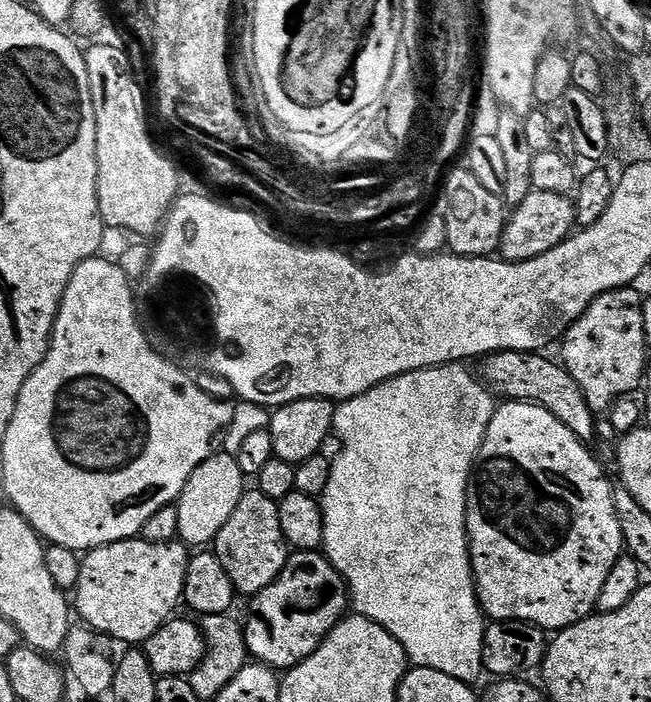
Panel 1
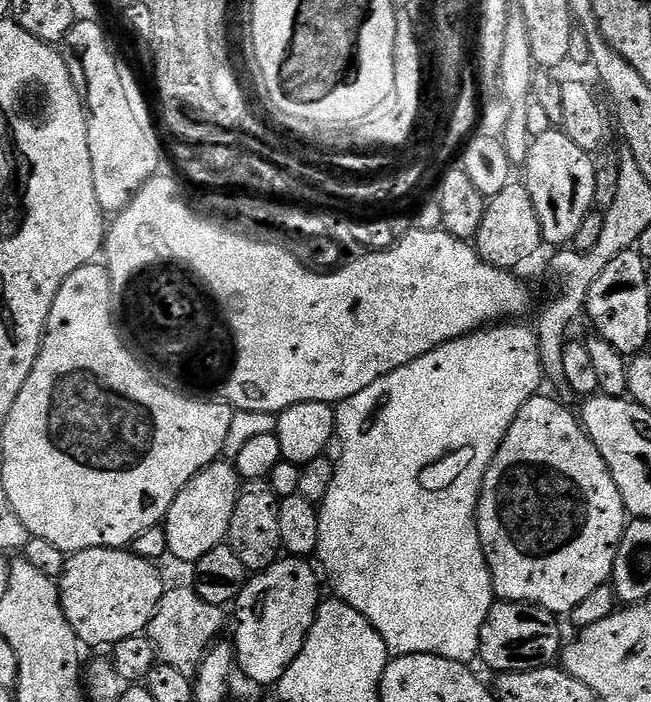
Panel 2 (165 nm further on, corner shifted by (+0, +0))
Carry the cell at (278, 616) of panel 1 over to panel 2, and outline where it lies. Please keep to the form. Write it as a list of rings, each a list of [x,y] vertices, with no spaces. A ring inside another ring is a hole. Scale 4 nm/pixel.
[[[304,558],[277,559],[269,568],[249,575],[242,594],[236,599],[235,663],[261,686],[279,685],[290,662],[298,658],[310,634],[310,626],[314,626],[316,612],[322,603],[321,577],[308,563]]]

